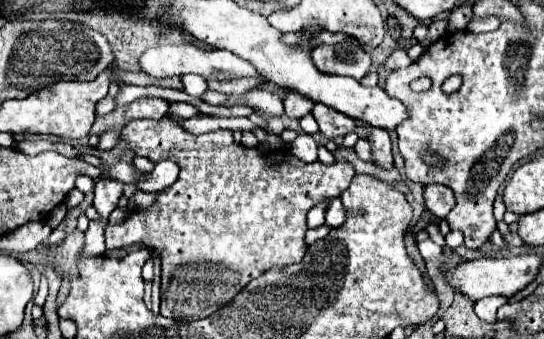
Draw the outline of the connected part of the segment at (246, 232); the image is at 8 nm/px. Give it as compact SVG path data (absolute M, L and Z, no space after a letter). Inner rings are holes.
M161 118L161 120L133 120L129 122L123 132L121 132L121 140L125 140L129 144L131 150L137 152L137 156L147 156L149 160L175 160L181 168L179 172L179 180L169 186L163 194L157 196L155 204L147 210L141 210L141 212L131 212L131 216L119 224L119 226L109 226L107 232L105 232L105 242L107 242L107 248L125 248L133 244L142 244L151 248L151 250L157 250L157 254L161 256L161 316L165 318L173 318L173 320L199 320L199 318L207 318L211 316L213 312L217 312L221 306L225 306L229 300L235 298L237 292L241 292L245 288L247 282L251 282L253 278L257 278L261 272L269 270L271 266L289 266L289 264L295 264L303 258L307 246L305 246L305 232L307 232L307 212L323 202L323 200L329 200L331 196L341 196L341 192L345 192L345 188L351 184L351 178L355 176L355 170L351 164L347 162L335 162L331 166L325 166L321 162L315 162L315 164L303 164L299 158L291 156L291 152L287 150L271 150L267 152L267 156L259 156L257 148L245 148L241 144L235 144L233 142L233 132L231 130L217 130L217 132L209 132L209 134L201 134L201 136L193 136L189 132L185 132L181 128L181 124L177 120L171 120L171 118Z

